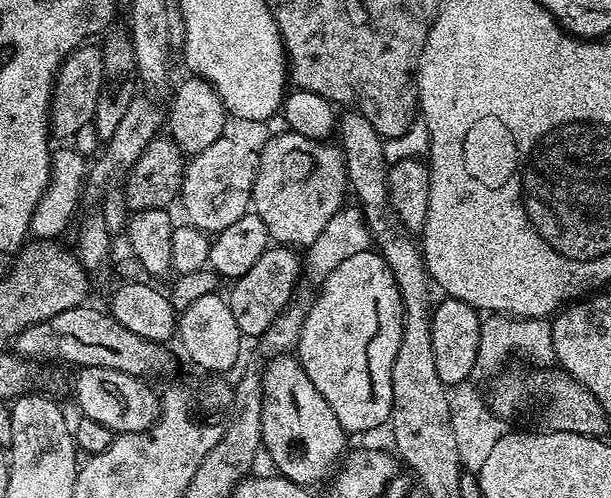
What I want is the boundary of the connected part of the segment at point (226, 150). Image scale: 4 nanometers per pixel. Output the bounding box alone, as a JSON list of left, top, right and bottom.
[179,117,269,234]

